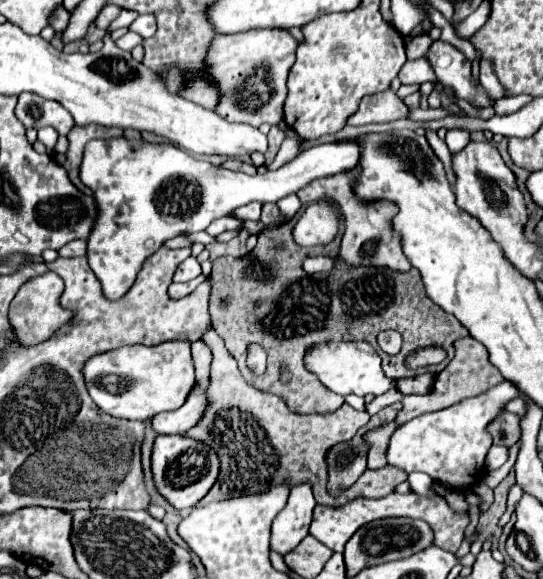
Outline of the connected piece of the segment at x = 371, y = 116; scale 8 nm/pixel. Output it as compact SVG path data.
M394 78L388 90L364 96L360 100L358 110L346 120L346 124L364 126L364 124L384 124L384 122L394 122L394 120L406 120L410 114L410 108L396 94L398 88L400 88L400 80Z

